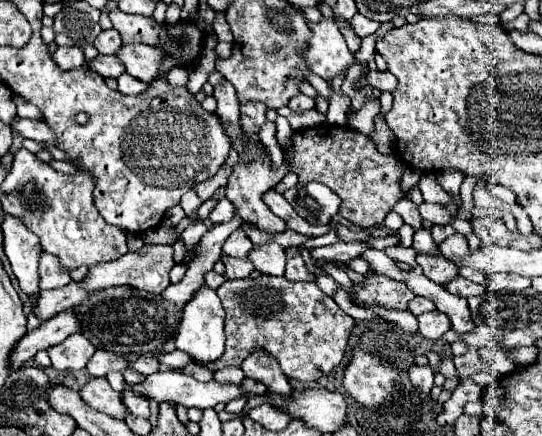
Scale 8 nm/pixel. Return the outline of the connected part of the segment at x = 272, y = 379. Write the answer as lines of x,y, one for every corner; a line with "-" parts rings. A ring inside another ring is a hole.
256,354
246,358
246,362
242,362
240,368
244,370
246,378
262,382
268,388
268,392
292,394
292,386
288,378
282,374
276,362
270,362
270,358
266,358
266,354

